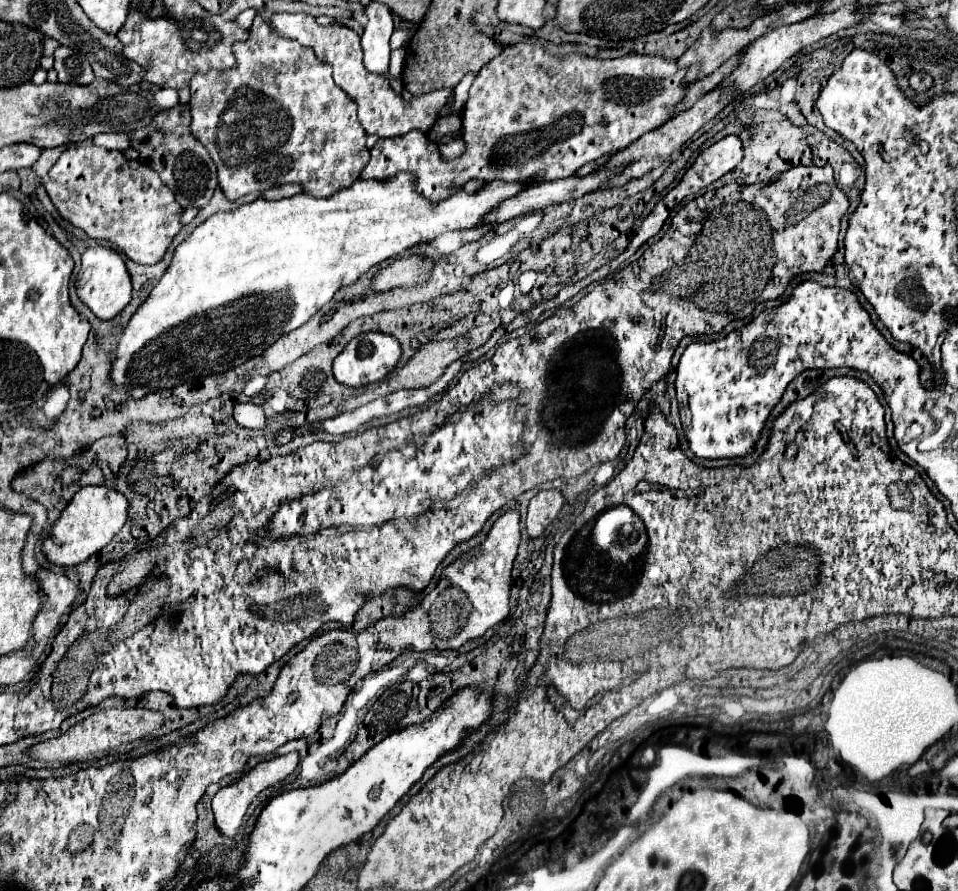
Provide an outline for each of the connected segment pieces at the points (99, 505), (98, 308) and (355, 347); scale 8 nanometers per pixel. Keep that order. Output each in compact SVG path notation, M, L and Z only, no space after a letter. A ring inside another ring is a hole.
M84 486L74 494L72 502L56 520L50 538L42 544L42 550L48 556L48 560L58 566L82 564L92 554L108 546L108 542L124 526L126 518L128 518L128 498L122 492L108 486Z
M104 246L86 248L82 254L82 266L78 272L76 292L78 292L78 298L100 320L112 320L114 316L118 316L132 298L132 282L130 282L130 274L128 274L128 268L126 268L126 262L122 260L122 256Z
M366 332L366 334L356 336L354 340L350 340L348 346L334 358L332 372L334 372L336 382L340 382L344 386L364 386L364 384L386 378L394 370L396 362L400 360L400 354L402 354L402 348L400 348L398 340L392 338L390 334Z

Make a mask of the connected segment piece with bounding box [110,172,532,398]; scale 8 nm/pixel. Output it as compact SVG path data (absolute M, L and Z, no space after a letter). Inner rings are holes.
M400 172L396 178L390 178L390 182L360 178L328 198L310 194L282 200L258 198L236 210L210 216L210 220L196 226L196 230L176 246L170 268L124 328L120 344L114 350L116 360L110 372L112 384L118 390L124 388L132 398L142 398L154 390L174 388L240 366L250 358L260 356L280 336L310 320L342 286L358 282L358 278L372 266L404 254L422 242L432 242L448 230L472 230L484 226L484 216L488 212L532 186L530 178L520 182L490 180L478 192L460 188L452 196L432 204L416 192L414 182L416 178L412 172Z

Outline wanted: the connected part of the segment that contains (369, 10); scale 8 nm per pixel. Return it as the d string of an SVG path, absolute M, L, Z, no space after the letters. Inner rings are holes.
M370 2L362 14L368 18L364 32L362 32L362 52L364 52L364 66L374 72L384 76L392 89L401 94L404 89L402 80L392 79L389 75L389 60L391 48L388 40L392 36L394 24L392 24L392 12L380 4L380 2Z

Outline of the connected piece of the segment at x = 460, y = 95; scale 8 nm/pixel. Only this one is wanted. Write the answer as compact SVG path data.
M466 74L464 78L462 78L462 82L454 88L454 108L450 108L448 110L448 114L462 114L462 110L464 110L464 104L466 104L466 100L468 100L468 90L470 90L470 86L472 86L472 80L474 80L474 76L472 74Z

